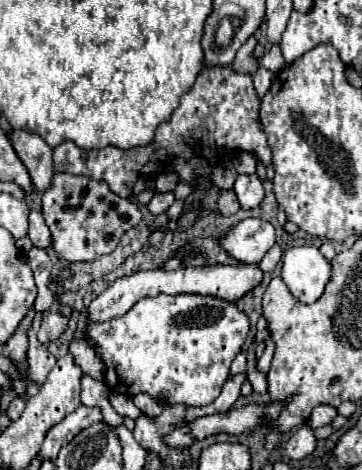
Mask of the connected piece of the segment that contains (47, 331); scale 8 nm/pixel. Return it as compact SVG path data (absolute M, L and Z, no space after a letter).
M48 309L48 311L44 311L44 317L40 323L38 341L44 345L58 341L58 337L62 337L62 333L66 331L66 327L68 327L68 317L58 313L56 309Z

